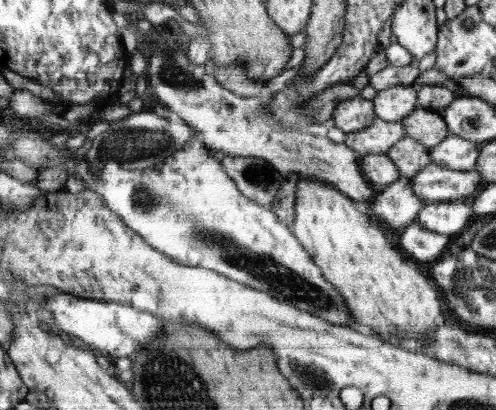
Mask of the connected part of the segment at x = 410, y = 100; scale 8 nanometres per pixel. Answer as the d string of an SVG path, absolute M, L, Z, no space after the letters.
M392 86L377 91L377 95L371 101L375 104L375 114L378 119L392 123L402 122L416 108L416 90Z

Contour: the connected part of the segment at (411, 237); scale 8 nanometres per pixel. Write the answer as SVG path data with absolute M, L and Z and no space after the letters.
M419 221L408 225L400 232L402 232L400 234L400 246L404 250L408 250L408 254L411 254L412 258L420 260L421 264L436 260L448 244L448 236L442 236L436 231L428 230Z

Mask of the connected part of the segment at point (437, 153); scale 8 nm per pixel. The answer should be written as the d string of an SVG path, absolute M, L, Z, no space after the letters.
M450 135L431 149L433 162L448 170L474 171L480 145L466 138Z

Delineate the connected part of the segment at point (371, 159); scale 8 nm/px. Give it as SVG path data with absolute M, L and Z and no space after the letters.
M372 154L360 159L363 174L367 176L368 182L379 192L386 189L394 181L402 176L399 168L387 154Z

